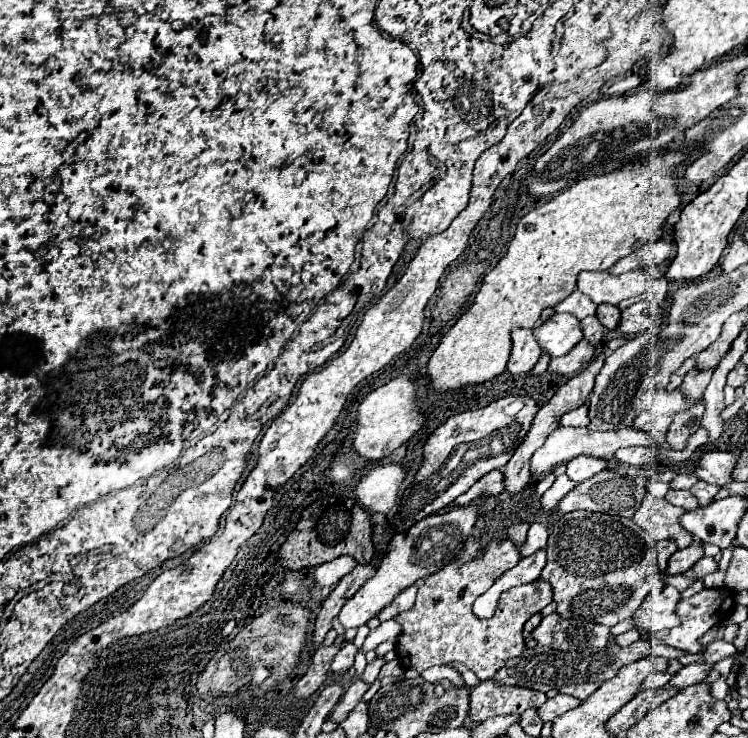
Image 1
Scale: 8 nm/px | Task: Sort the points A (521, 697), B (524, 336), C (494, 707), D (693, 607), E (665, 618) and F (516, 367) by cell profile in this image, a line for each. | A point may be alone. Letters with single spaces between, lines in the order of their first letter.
A C
B F
D
E

